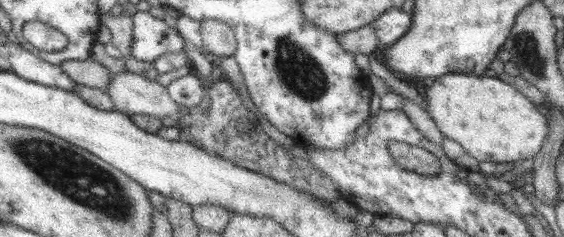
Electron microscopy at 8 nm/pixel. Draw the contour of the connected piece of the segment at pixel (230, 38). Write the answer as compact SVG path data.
M206 19L202 22L202 37L205 46L218 58L235 56L239 49L238 33L235 28L220 19Z

